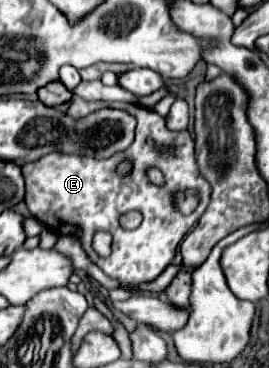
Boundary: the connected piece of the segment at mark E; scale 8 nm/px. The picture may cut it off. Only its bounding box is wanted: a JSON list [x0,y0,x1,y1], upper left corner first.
[23,104,211,284]

